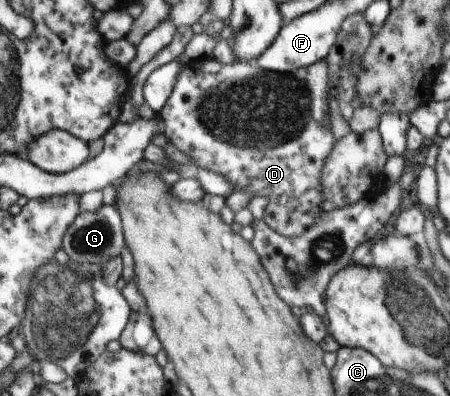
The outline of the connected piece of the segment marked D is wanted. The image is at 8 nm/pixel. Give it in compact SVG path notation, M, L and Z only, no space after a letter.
M211 56L198 59L181 68L171 95L158 112L164 122L163 134L174 148L192 158L191 163L195 166L222 174L234 186L234 191L247 192L252 196L266 196L268 202L263 210L262 221L279 235L299 237L309 226L316 222L321 210L327 207L325 195L321 191L321 170L324 169L326 157L329 156L329 152L334 146L334 138L330 134L330 124L328 124L328 102L326 102L326 96L328 96L326 90L328 90L329 85L328 74L328 64L324 61L316 61L306 68L282 74L262 70L258 65L246 61L225 65L214 60Z

